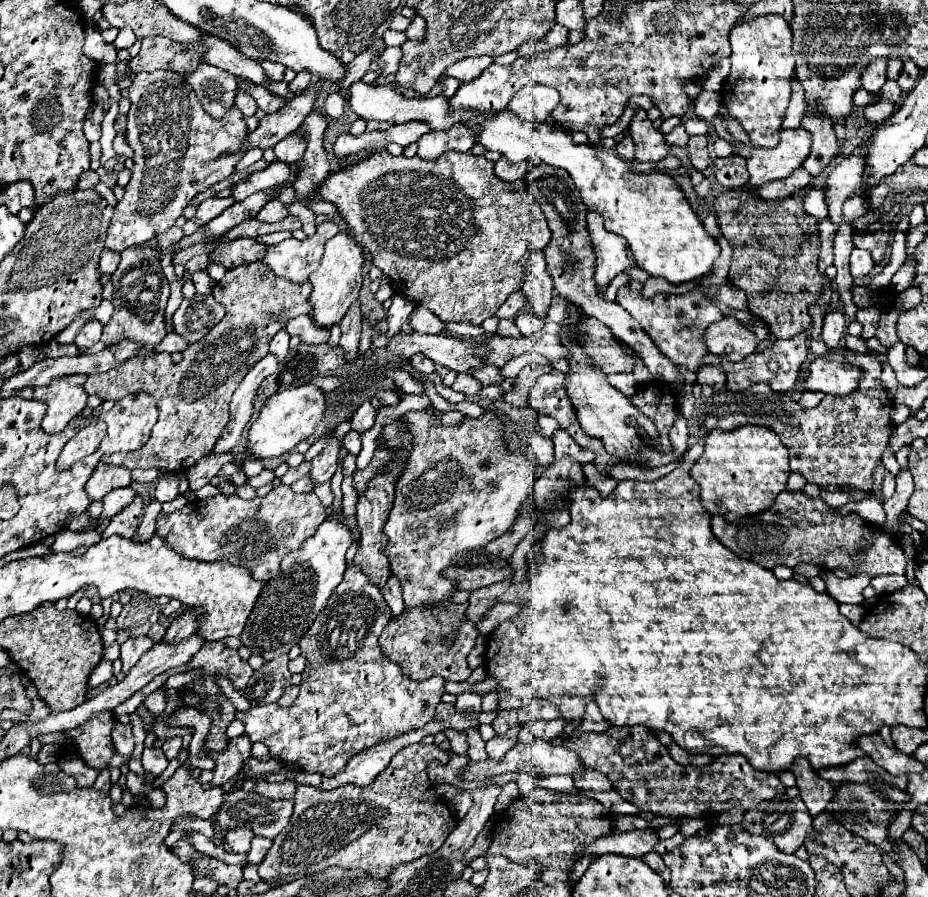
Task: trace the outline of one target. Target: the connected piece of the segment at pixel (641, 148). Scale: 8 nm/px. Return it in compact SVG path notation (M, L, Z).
M637 109L629 123L629 135L635 143L637 161L661 161L669 153L669 145L665 143L665 135L653 127L647 113Z

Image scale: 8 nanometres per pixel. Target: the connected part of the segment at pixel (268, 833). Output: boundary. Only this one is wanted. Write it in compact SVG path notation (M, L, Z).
M235 789L235 791L225 795L221 809L217 809L217 813L213 815L213 823L223 831L229 831L233 827L247 827L255 835L273 839L281 833L283 827L287 827L291 813L293 813L293 801L273 801L273 799L261 797L259 793L253 793L253 791Z

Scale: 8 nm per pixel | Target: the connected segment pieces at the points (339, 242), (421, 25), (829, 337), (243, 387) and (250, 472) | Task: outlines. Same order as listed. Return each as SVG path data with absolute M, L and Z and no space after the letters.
M339 231L333 239L327 241L319 267L309 275L309 281L313 283L313 293L311 293L311 305L315 309L313 321L317 325L329 327L339 323L347 313L347 309L351 307L351 303L359 299L363 283L363 261L365 261L363 249L349 233Z
M417 15L417 17L411 21L411 27L405 31L405 35L407 35L409 39L423 41L423 39L425 39L425 19Z
M843 311L827 313L825 321L823 321L823 341L833 349L839 347L843 333L845 333L845 325L847 325L847 319L845 319Z
M269 353L245 375L231 399L231 421L225 427L221 439L215 443L213 453L229 453L237 445L245 425L253 415L253 401L257 397L257 389L265 381L265 377L269 377L277 369L277 363L279 361Z
M245 457L243 461L243 473L247 477L255 477L263 471L263 461L261 459L255 459L255 457Z

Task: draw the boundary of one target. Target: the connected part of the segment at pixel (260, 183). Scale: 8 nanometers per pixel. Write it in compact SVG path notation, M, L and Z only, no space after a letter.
M273 161L269 167L251 173L243 183L237 183L231 197L235 201L241 201L257 191L279 187L283 181L289 181L289 165L281 161Z

